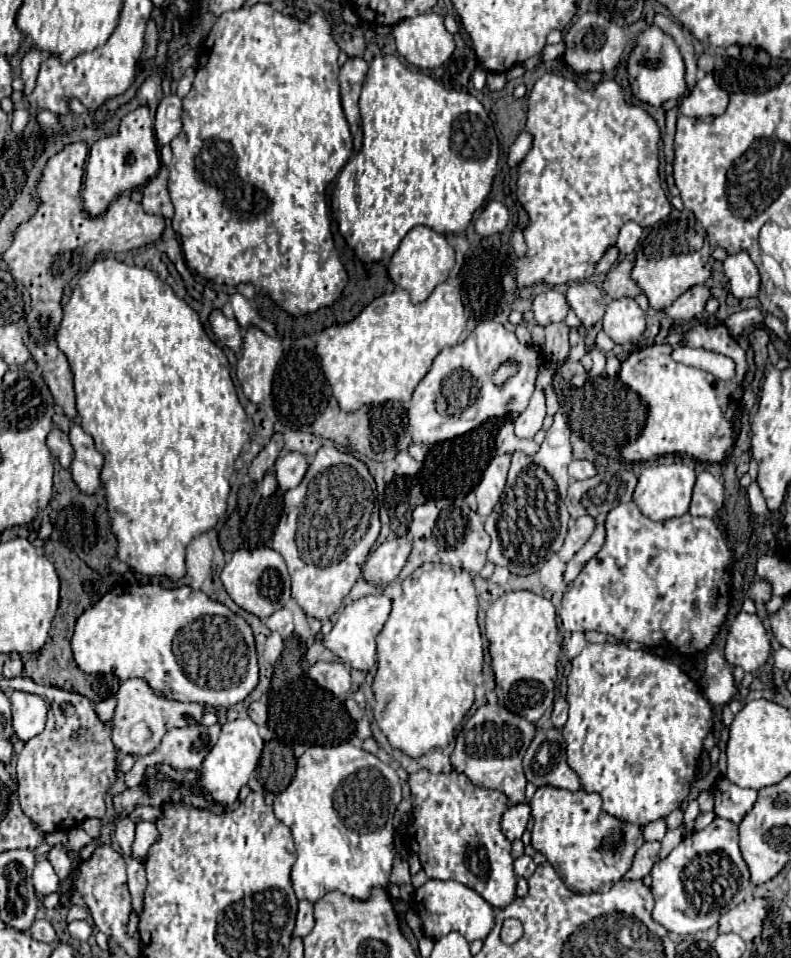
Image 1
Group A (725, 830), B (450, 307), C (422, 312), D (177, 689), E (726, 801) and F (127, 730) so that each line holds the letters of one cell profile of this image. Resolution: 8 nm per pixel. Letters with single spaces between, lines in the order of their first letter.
A
B C
D
E
F

